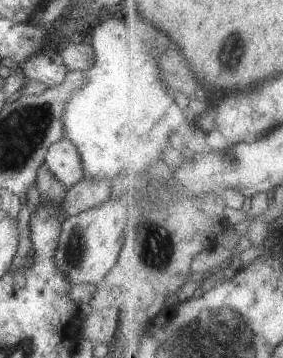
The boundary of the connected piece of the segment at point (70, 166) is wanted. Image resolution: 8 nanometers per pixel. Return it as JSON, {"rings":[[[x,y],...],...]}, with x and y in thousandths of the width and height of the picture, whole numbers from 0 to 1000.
{"rings":[[[230,383],[170,411],[155,458],[233,525],[258,522],[297,497],[297,466],[279,419]]]}

